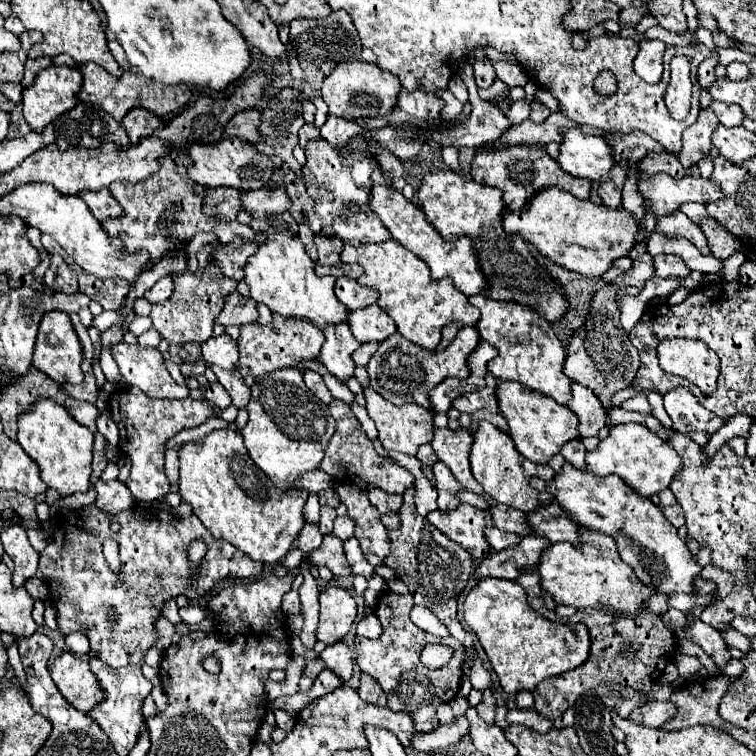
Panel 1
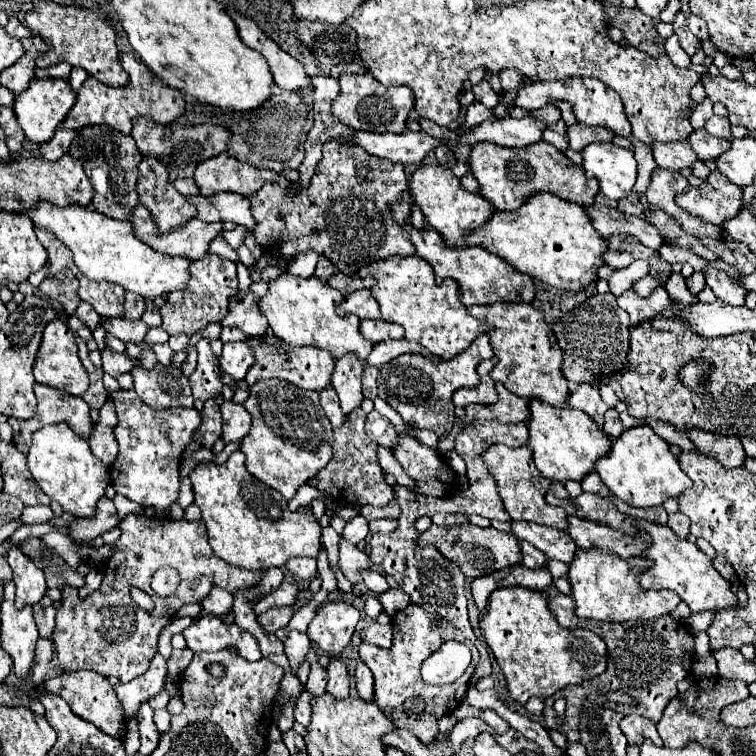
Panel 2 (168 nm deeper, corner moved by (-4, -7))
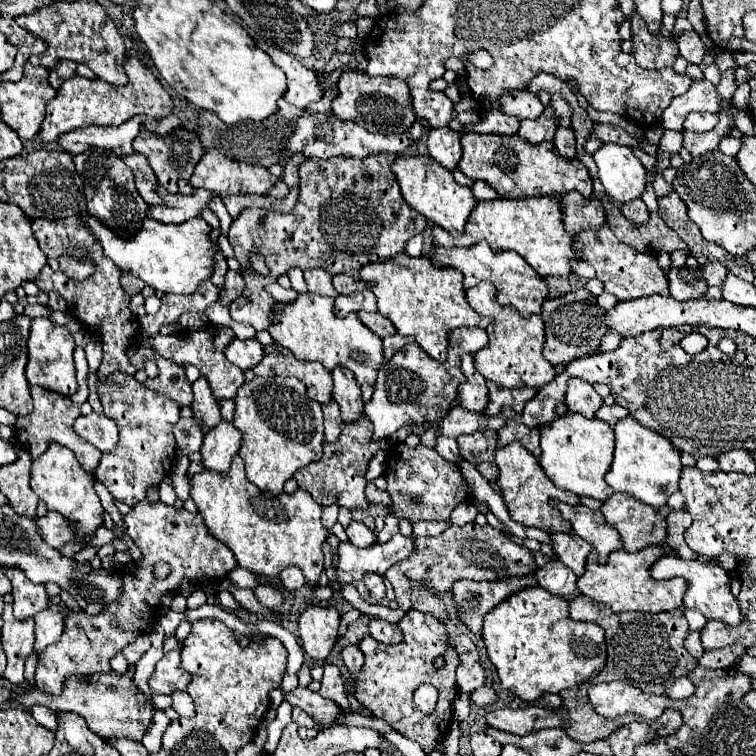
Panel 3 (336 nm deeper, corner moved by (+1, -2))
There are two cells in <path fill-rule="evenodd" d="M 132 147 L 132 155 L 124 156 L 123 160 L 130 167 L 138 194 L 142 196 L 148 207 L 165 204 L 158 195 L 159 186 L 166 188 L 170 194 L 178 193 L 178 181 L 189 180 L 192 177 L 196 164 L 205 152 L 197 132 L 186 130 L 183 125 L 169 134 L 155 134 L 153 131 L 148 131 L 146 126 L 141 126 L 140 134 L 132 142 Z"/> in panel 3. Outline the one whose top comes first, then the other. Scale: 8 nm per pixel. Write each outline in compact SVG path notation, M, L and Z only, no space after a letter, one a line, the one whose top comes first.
M183 125L169 134L155 134L153 131L148 131L146 126L141 126L140 134L132 142L132 147L133 152L144 155L156 174L159 186L166 188L170 194L179 192L179 180L189 180L192 177L196 164L205 152L197 132L186 130Z
M133 152L130 156L124 156L123 160L130 167L138 194L142 196L147 206L163 206L165 202L157 192L158 179L144 155Z

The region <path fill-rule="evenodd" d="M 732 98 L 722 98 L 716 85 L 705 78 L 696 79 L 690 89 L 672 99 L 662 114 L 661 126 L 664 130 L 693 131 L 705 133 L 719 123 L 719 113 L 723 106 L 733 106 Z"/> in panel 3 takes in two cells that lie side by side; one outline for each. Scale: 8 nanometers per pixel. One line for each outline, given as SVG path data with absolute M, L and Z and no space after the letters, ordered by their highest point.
M705 78L696 79L690 89L672 99L662 114L661 126L664 130L683 131L686 116L692 112L707 111L719 113L723 106L733 106L732 98L722 98L716 85Z
M707 111L692 112L686 116L683 130L693 133L705 133L716 127L719 123L719 115Z

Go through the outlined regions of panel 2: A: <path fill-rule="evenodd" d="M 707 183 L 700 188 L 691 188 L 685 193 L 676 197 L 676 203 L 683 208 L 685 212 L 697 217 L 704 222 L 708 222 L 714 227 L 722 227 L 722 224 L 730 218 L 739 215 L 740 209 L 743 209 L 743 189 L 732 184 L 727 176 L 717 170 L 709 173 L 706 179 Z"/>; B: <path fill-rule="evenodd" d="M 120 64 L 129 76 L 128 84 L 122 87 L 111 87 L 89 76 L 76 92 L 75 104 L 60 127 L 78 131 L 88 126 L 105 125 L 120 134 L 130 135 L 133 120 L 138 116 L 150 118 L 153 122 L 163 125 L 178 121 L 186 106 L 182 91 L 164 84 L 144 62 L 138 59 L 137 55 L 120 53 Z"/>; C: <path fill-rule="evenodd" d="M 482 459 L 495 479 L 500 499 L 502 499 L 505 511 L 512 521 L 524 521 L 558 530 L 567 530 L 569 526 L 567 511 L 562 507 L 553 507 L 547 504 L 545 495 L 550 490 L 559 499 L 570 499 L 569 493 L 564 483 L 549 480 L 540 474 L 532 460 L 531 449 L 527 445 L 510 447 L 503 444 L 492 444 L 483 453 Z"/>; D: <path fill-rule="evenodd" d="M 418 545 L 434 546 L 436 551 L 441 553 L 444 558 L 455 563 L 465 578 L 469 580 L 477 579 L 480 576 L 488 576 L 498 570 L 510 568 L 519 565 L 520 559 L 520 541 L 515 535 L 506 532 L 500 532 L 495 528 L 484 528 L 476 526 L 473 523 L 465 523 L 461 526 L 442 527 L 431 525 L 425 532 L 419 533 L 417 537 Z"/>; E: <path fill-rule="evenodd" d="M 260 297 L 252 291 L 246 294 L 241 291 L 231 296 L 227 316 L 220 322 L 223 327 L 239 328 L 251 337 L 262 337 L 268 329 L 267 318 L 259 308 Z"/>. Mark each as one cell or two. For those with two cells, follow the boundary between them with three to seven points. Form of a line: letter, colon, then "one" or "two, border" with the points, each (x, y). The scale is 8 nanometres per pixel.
A: one
B: one
C: one
D: one
E: one

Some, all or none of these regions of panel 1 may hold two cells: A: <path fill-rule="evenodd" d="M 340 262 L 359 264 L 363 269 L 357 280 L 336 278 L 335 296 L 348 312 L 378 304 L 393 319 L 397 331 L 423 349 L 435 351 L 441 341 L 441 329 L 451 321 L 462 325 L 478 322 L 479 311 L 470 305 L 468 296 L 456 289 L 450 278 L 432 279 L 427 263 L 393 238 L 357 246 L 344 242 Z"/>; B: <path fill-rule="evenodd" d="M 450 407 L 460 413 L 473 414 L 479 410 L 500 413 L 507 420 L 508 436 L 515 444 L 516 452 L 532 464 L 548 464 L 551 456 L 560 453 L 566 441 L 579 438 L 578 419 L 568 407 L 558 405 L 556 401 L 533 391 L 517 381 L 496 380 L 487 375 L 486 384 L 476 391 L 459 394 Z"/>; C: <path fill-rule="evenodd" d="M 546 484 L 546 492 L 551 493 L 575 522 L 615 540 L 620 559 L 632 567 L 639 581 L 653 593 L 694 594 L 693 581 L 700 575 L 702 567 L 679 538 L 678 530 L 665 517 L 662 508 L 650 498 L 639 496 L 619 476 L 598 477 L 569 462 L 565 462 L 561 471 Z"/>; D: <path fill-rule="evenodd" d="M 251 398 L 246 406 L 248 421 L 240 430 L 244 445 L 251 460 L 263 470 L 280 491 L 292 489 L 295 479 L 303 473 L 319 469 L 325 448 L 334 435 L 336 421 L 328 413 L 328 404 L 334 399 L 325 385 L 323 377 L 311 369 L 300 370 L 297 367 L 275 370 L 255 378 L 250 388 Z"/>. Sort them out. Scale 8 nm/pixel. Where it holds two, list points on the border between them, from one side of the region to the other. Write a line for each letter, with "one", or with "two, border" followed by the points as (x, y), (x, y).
A: two, border (355, 280), (366, 286), (373, 287), (378, 292), (376, 303)
B: two, border (496, 380), (494, 395), (500, 412)
C: one
D: two, border (302, 370), (304, 384), (327, 404)

